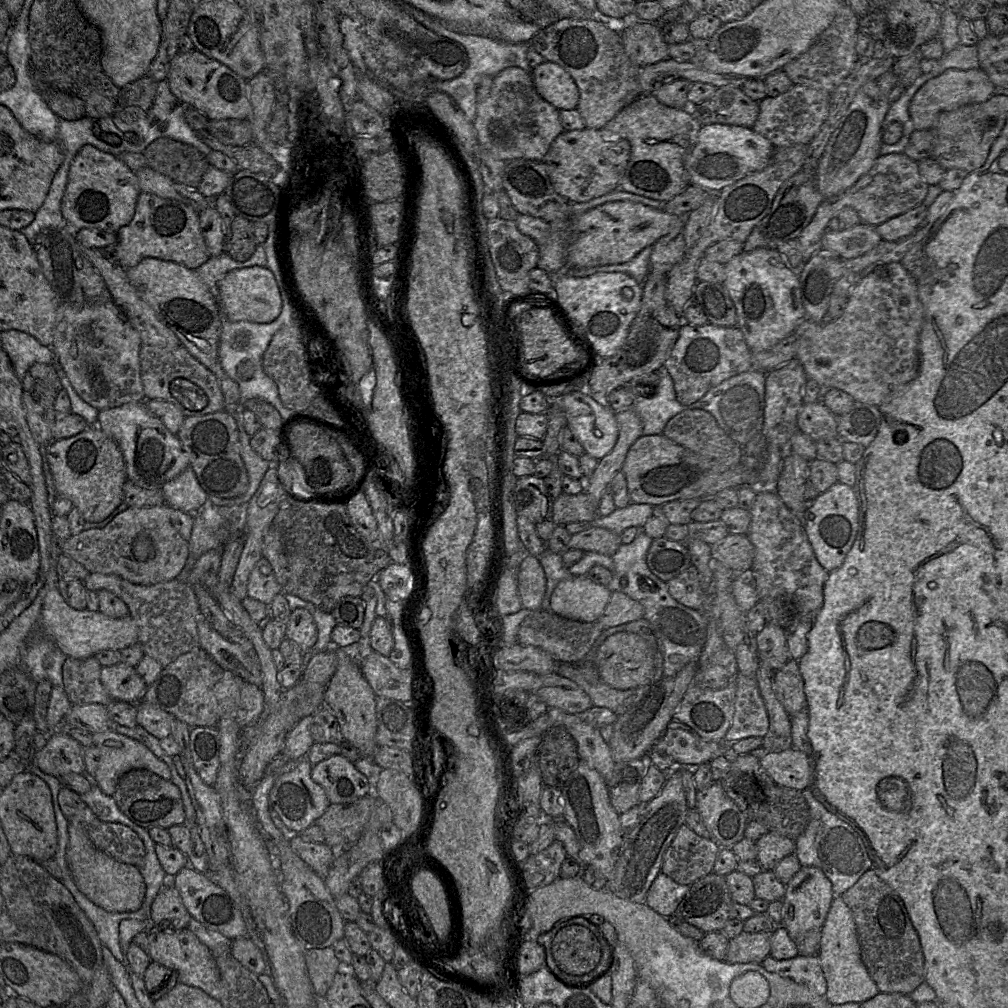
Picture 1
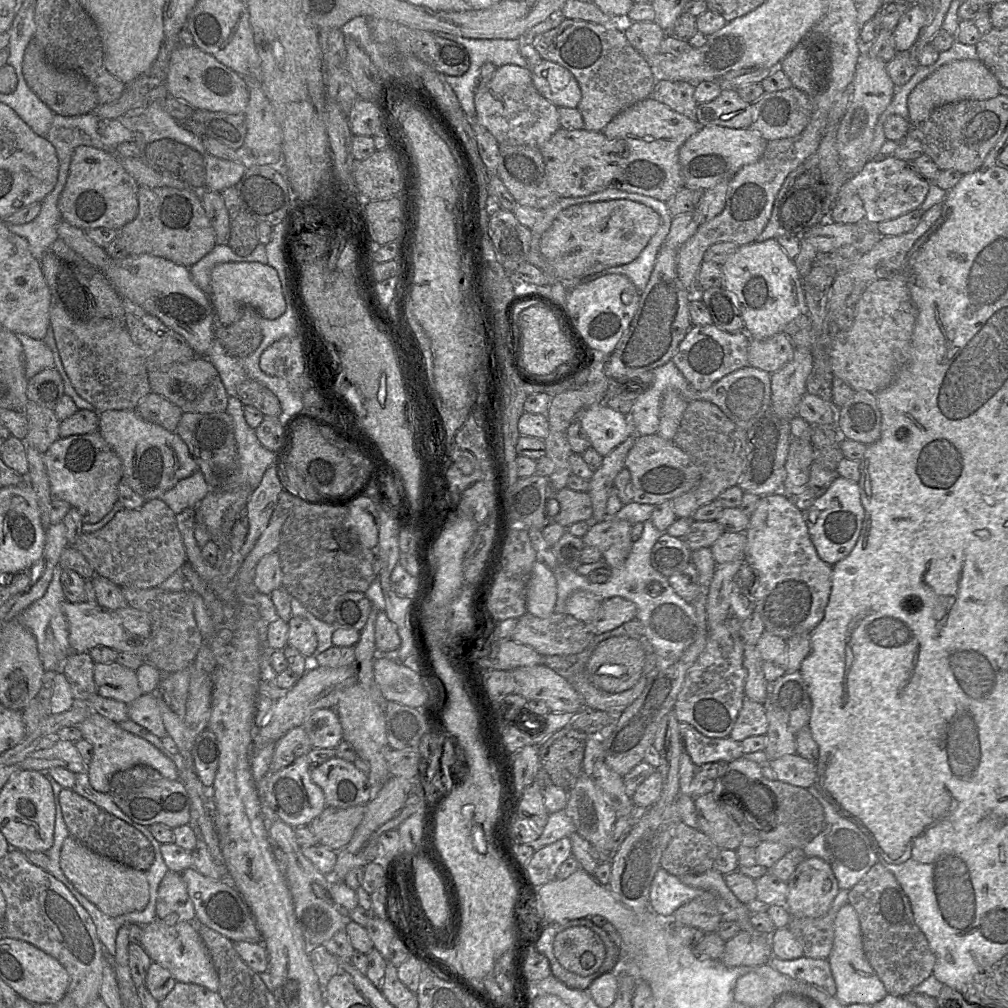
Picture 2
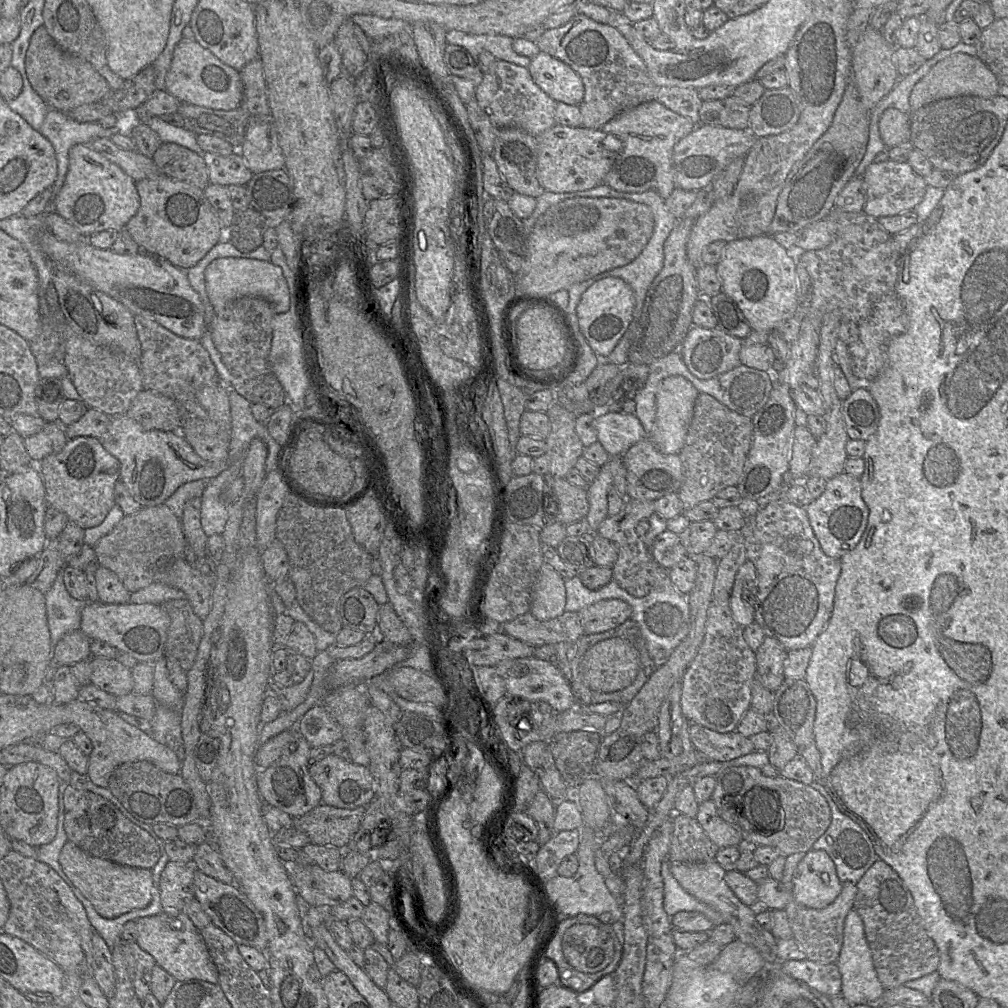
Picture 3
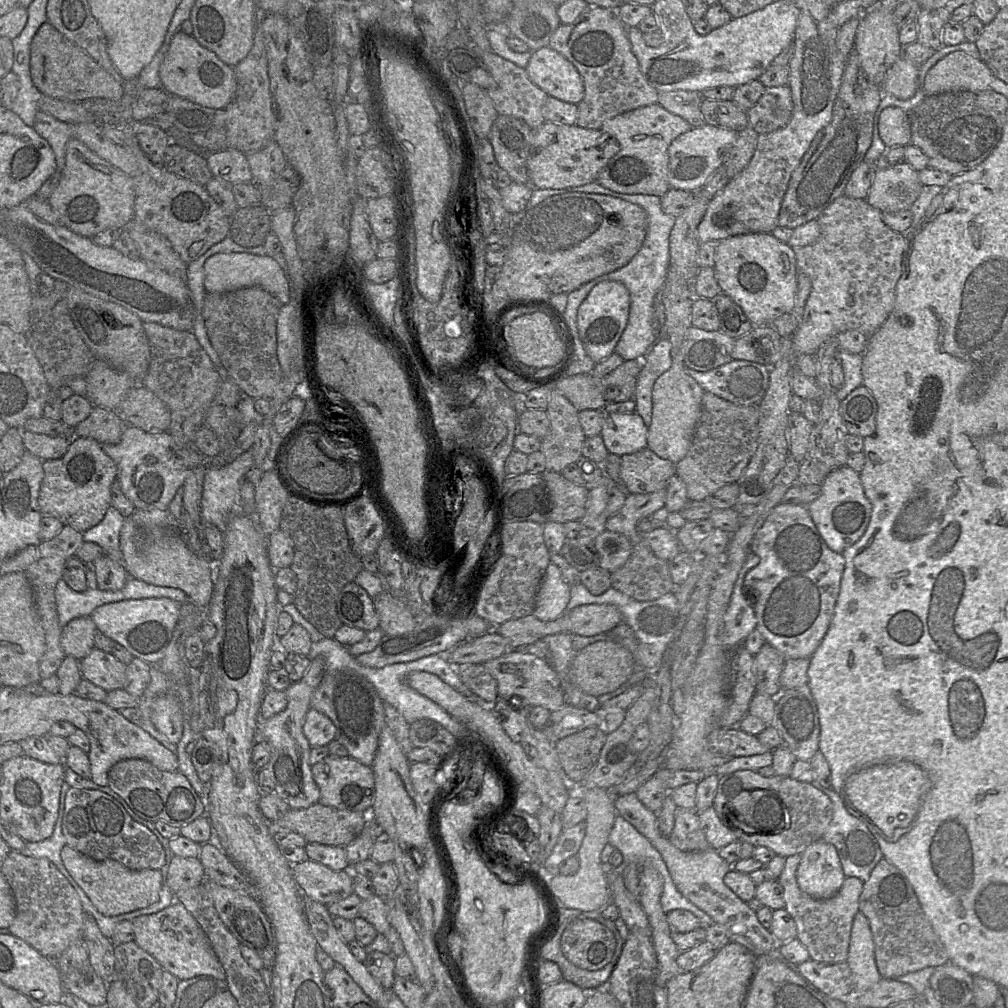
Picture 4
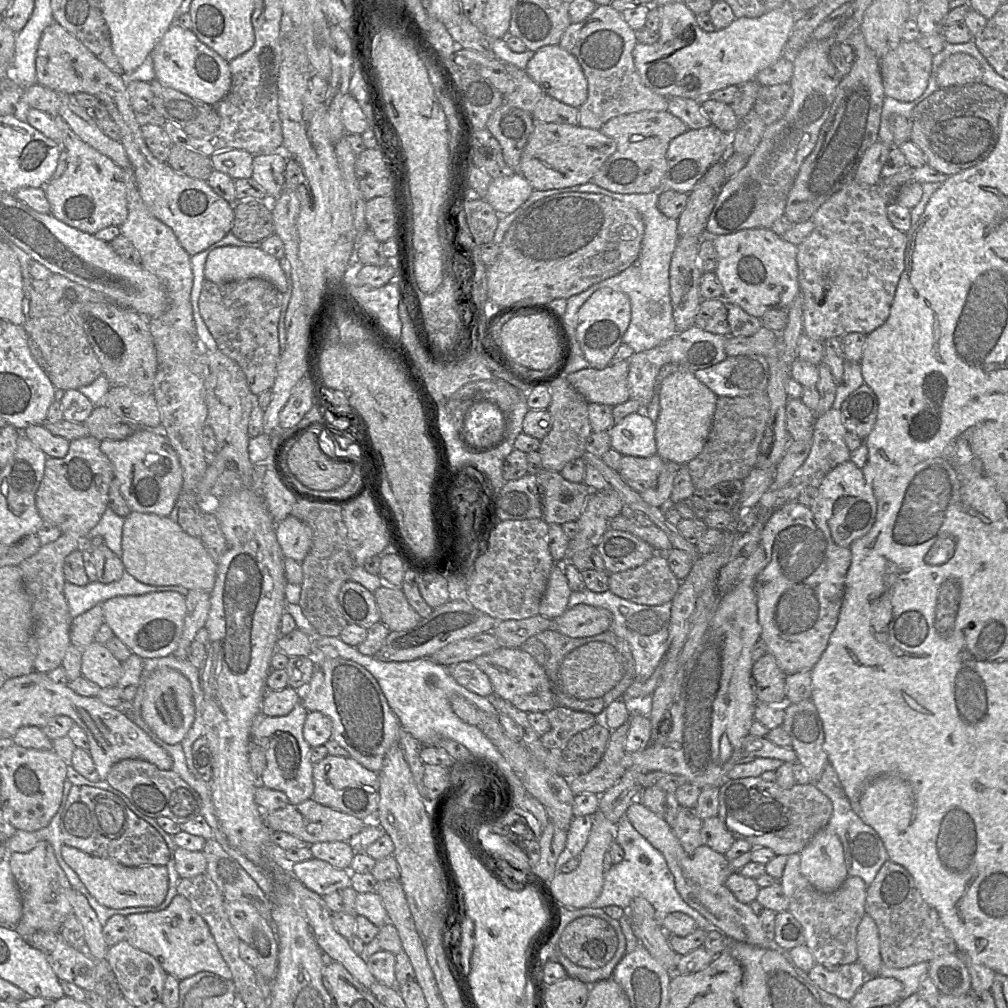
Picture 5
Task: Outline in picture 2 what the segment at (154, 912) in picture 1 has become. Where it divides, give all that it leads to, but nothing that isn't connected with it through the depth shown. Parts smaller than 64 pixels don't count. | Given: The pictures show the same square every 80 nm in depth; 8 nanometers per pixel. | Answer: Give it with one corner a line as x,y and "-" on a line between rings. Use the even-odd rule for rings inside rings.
168,870
158,888
156,916
157,919
163,920
171,913
176,913
179,921
185,922
194,920
196,917
181,873

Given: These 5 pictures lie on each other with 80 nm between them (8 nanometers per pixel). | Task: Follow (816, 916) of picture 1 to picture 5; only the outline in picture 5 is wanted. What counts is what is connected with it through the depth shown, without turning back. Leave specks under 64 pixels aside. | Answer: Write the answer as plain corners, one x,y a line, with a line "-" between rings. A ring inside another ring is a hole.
823,828
800,852
800,871
819,892
832,893
847,878
843,846
839,837

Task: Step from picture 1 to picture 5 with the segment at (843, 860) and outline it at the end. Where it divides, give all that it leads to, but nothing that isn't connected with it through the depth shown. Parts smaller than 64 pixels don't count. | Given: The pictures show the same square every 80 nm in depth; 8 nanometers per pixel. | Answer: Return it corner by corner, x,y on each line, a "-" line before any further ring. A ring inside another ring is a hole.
821,781
814,782
814,785
827,796
832,803
832,813
826,828
833,831
842,843
844,862
848,876
861,877
866,887
868,887
873,882
881,866
889,858
881,838
871,826
864,823
853,811
846,797
840,797
835,794

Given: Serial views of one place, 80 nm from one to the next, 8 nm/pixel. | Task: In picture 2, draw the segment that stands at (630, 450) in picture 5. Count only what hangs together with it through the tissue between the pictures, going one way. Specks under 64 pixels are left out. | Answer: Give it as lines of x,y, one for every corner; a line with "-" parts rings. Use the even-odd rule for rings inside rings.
596,403
579,417
591,447
607,456
633,433
629,416
619,413
604,403

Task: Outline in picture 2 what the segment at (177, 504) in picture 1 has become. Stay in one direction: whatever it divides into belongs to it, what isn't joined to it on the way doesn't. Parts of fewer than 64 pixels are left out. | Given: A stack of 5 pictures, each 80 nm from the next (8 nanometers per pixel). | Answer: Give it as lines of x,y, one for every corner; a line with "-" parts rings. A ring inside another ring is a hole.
199,470
180,480
175,486
161,495
161,499
175,514
187,508
196,508
201,500
213,491

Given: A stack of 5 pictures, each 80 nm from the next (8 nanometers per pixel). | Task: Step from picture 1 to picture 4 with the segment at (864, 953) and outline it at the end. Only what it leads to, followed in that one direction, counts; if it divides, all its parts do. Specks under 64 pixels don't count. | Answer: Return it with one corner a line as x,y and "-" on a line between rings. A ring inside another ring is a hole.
884,858
863,883
859,911
869,921
875,962
881,978
897,979
907,973
937,967
949,961
946,949
925,916
913,887
905,875

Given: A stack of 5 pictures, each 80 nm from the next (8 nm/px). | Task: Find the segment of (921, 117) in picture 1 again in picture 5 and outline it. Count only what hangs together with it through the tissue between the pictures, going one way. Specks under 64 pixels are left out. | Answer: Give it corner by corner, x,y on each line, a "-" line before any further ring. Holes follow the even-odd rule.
966,53
950,55
936,72
939,88
981,83
982,75
979,62

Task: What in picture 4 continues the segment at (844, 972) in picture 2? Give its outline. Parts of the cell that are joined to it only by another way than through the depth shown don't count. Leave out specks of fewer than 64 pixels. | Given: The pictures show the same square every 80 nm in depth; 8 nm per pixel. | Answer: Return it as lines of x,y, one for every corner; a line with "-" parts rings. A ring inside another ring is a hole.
860,911
853,919
846,963
851,970
854,994
866,991
881,979
869,921

